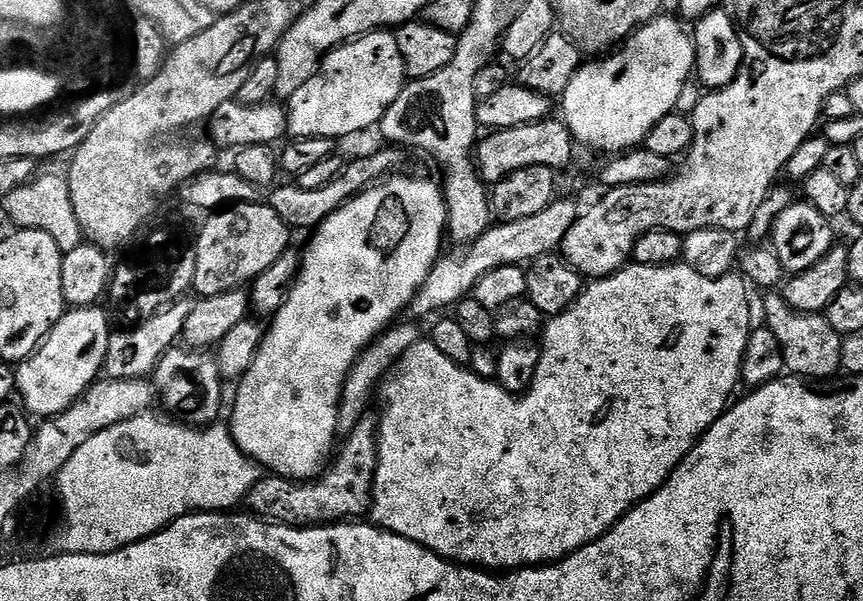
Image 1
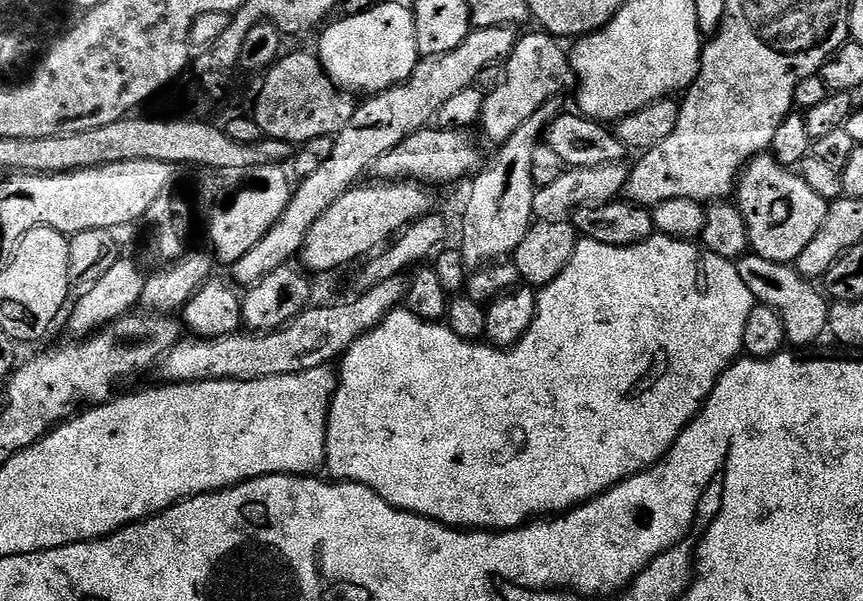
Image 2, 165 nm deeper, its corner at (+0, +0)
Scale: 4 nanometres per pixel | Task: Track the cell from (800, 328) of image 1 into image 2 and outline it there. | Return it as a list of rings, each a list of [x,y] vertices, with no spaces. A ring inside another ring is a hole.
[[[745,254],[735,261],[735,266],[738,274],[742,274],[742,282],[750,286],[753,301],[773,308],[780,315],[789,345],[812,344],[820,335],[828,332],[830,304],[825,293],[814,286],[813,281],[804,279],[792,264],[779,264],[755,254]]]

